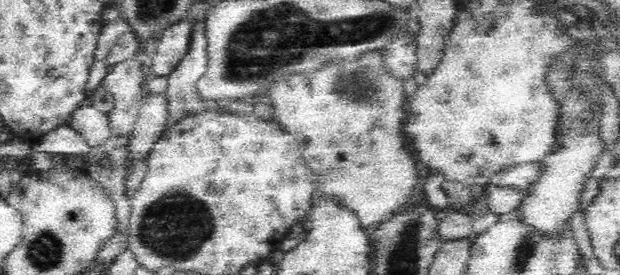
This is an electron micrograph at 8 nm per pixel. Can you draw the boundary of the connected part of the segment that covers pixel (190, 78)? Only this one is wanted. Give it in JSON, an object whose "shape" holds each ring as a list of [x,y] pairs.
{"shape":[[[194,22],[185,54],[166,78],[166,93],[169,97],[169,118],[166,127],[174,125],[183,115],[206,110],[205,101],[196,95],[197,79],[205,72],[208,63],[209,41],[205,22]]]}

